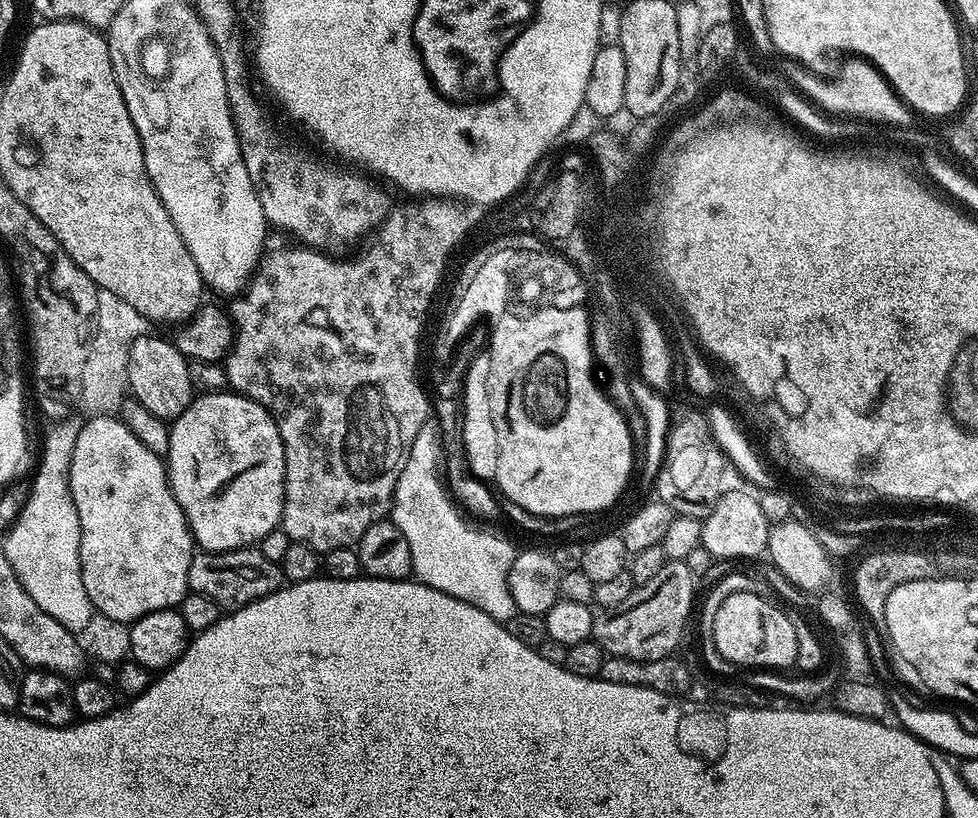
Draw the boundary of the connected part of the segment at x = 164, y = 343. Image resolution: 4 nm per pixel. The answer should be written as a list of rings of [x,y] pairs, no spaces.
[[[137,335],[132,341],[128,356],[128,386],[131,395],[142,406],[146,406],[150,414],[165,422],[177,420],[192,405],[194,399],[189,363],[171,339]]]

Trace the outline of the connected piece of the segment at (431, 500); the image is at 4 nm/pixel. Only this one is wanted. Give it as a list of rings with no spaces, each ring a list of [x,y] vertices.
[[[426,421],[422,430],[414,438],[410,446],[410,454],[404,463],[402,474],[396,483],[396,493],[392,496],[390,519],[402,530],[406,543],[410,545],[412,559],[412,576],[427,588],[442,590],[450,598],[458,598],[486,614],[490,618],[506,622],[518,615],[516,603],[508,589],[510,566],[514,562],[518,548],[515,543],[503,544],[501,540],[492,540],[492,536],[480,536],[480,532],[468,532],[460,520],[456,520],[456,512],[448,508],[449,493],[440,481],[440,442],[442,433],[434,421]]]

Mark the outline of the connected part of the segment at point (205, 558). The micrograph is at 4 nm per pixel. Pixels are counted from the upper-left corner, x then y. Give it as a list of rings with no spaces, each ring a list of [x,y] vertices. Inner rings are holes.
[[[255,547],[232,548],[228,552],[197,551],[190,562],[188,587],[213,600],[222,610],[245,608],[250,602],[276,592],[285,583],[280,565],[270,562]]]

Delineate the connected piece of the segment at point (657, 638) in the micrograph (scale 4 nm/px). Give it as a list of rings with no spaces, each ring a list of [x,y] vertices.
[[[668,561],[655,578],[650,578],[650,582],[635,585],[626,602],[618,602],[618,606],[601,611],[593,619],[594,640],[608,656],[621,656],[631,660],[657,660],[673,655],[684,636],[688,615],[692,612],[695,583],[697,584],[697,581],[685,561]]]

